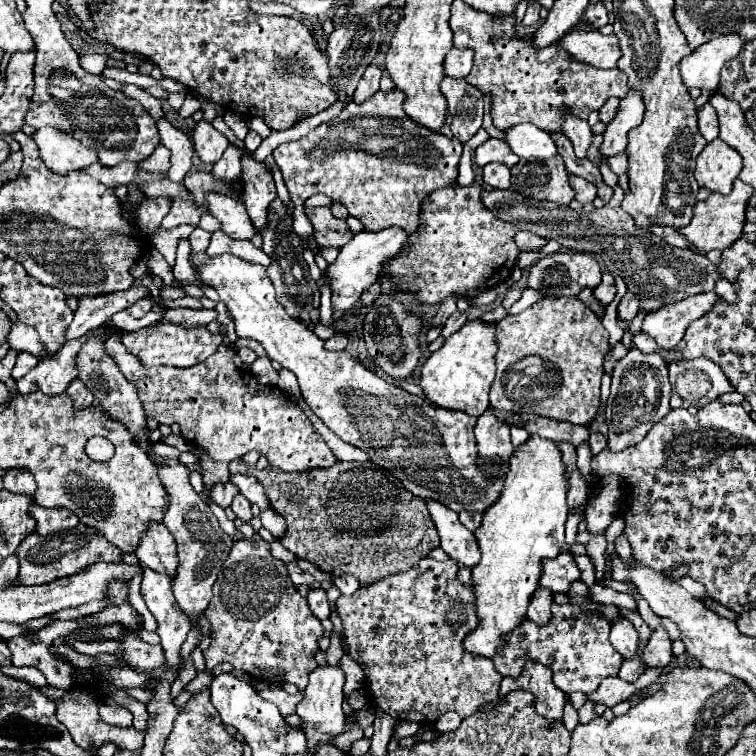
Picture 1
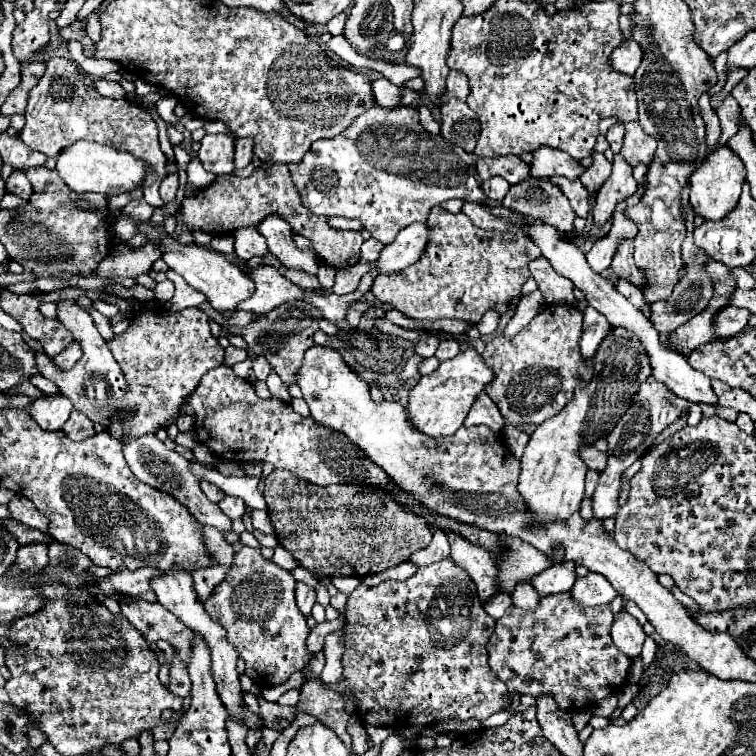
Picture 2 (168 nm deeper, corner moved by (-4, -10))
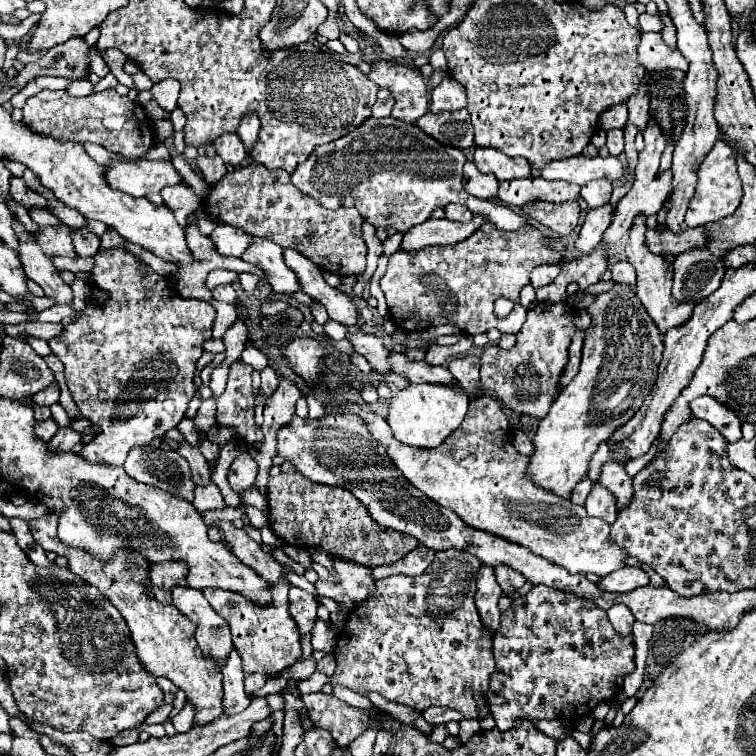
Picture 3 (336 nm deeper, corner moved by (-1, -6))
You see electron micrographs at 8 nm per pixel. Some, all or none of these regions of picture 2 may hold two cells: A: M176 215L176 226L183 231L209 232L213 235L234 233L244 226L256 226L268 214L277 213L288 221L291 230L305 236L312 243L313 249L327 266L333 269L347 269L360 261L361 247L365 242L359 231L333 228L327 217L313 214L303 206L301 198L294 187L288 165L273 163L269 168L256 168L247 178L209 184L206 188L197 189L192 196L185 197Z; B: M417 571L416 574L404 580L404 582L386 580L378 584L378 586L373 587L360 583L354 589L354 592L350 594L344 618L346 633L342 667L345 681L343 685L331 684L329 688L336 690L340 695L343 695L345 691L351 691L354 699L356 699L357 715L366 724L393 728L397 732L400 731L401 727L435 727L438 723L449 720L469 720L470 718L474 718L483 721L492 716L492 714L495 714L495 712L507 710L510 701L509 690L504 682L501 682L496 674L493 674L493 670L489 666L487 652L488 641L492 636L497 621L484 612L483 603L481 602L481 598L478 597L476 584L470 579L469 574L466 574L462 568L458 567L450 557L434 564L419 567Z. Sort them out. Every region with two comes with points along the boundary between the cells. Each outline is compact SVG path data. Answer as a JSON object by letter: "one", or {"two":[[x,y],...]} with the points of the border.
{"A":"one","B":"one"}

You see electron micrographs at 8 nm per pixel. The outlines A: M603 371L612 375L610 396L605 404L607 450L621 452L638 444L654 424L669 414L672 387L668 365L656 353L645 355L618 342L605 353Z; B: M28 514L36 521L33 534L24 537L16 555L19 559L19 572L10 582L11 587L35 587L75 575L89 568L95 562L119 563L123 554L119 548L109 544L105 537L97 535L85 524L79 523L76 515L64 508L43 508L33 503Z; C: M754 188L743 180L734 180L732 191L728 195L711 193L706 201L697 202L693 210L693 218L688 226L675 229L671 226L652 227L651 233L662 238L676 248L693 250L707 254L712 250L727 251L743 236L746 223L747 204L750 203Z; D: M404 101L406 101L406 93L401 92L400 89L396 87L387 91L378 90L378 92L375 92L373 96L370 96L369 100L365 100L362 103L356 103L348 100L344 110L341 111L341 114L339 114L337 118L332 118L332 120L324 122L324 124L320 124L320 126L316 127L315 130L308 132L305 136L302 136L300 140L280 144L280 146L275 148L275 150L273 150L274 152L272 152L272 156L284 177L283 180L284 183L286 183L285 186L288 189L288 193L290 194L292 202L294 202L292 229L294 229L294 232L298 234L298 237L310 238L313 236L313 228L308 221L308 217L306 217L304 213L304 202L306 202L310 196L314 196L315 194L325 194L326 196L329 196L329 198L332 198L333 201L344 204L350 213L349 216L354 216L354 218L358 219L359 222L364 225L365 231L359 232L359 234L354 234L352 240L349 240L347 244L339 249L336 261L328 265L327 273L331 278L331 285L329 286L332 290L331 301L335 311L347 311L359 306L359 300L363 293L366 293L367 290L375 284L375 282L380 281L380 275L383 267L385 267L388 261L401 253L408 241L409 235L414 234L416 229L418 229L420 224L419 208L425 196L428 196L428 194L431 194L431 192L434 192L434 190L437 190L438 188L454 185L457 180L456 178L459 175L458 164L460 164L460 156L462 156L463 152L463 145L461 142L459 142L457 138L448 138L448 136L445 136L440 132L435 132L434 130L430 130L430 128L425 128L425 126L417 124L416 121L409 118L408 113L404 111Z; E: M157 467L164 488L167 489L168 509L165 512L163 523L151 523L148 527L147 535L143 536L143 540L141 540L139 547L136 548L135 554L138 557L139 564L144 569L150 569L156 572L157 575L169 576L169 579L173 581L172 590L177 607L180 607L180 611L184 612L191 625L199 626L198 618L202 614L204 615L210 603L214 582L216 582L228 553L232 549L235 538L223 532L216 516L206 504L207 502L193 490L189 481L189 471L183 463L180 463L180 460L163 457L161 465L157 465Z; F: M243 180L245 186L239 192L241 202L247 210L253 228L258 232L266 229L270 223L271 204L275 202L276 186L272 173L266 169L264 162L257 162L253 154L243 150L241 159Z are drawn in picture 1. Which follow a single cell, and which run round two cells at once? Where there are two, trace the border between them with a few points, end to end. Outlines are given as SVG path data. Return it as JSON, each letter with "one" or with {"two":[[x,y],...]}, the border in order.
{"A":{"two":[[630,348],[627,354],[614,367],[611,374]]},"B":{"two":[[78,522],[74,527],[67,530],[45,535],[34,533]]},"C":{"two":[[679,229],[694,246],[695,250]]},"D":{"two":[[365,231],[378,231],[396,225],[408,235]]},"E":{"two":[[163,523],[174,541],[178,558],[178,564],[172,580]]},"F":"one"}

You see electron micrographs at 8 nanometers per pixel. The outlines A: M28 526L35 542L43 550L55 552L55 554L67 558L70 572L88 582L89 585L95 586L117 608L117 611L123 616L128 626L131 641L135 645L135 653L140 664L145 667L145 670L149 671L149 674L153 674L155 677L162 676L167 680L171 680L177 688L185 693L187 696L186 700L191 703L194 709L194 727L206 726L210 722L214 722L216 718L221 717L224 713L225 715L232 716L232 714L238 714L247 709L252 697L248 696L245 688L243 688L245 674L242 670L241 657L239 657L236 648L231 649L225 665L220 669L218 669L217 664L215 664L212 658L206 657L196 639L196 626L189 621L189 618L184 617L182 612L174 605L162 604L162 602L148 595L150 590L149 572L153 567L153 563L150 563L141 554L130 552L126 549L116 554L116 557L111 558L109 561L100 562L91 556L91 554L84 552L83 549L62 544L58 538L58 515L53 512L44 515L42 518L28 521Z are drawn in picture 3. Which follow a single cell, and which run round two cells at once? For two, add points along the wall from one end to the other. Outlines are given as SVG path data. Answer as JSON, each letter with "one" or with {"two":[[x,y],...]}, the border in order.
{"A":{"two":[[220,669],[223,690],[221,705],[224,712]]}}

